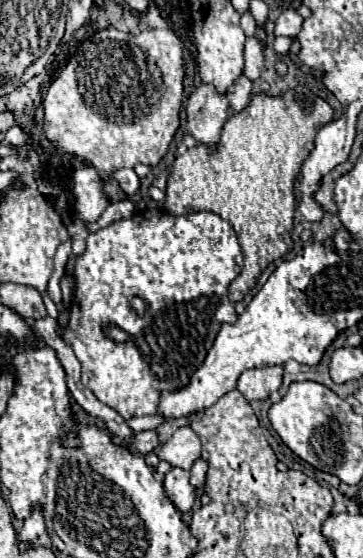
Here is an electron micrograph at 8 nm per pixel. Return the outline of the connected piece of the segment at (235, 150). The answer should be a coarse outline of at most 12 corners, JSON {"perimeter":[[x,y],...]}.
{"perimeter":[[253,95],[191,145],[165,211],[213,211],[245,255],[241,301],[293,247],[295,177],[333,109]]}

